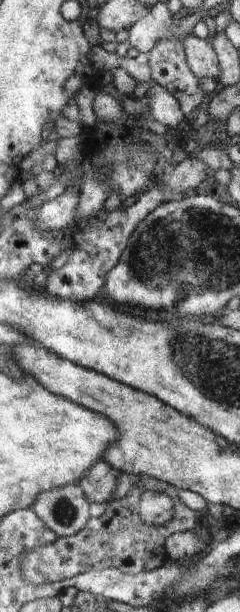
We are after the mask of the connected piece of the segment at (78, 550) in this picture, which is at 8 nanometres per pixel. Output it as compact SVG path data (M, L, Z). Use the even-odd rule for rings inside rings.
M144 476L132 492L107 503L102 516L89 519L86 526L74 536L57 538L54 543L38 546L23 560L23 575L28 582L36 586L54 581L68 580L90 569L97 571L105 568L117 568L124 573L138 574L142 571L151 571L160 568L168 560L166 551L167 539L174 533L192 531L200 518L206 518L205 512L190 510L178 497L179 489L167 482L158 482L158 479ZM146 490L160 490L174 500L174 516L168 521L166 528L146 528L136 518L136 504Z

